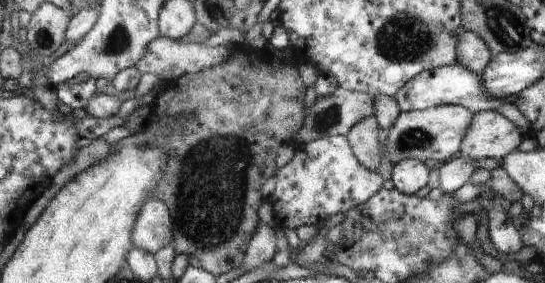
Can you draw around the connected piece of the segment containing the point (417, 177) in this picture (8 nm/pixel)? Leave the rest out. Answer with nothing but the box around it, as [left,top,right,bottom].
[391,158,429,195]

